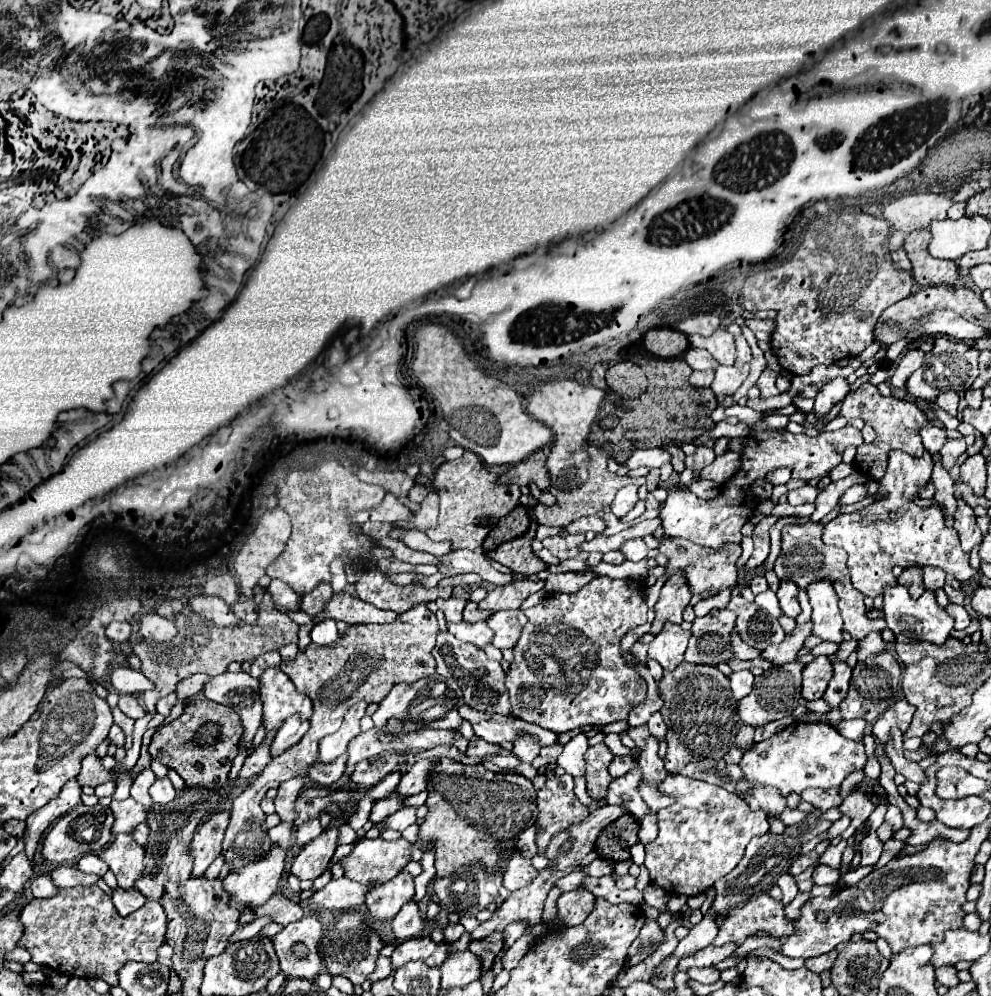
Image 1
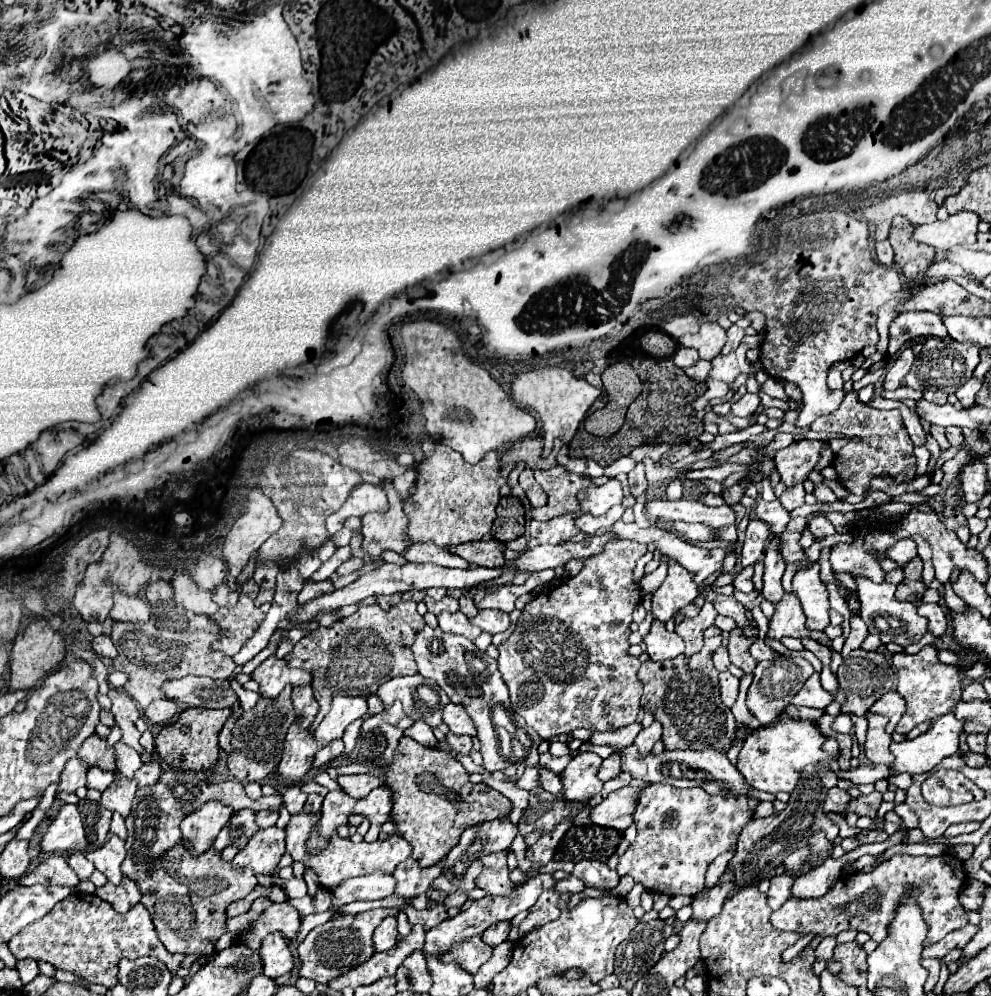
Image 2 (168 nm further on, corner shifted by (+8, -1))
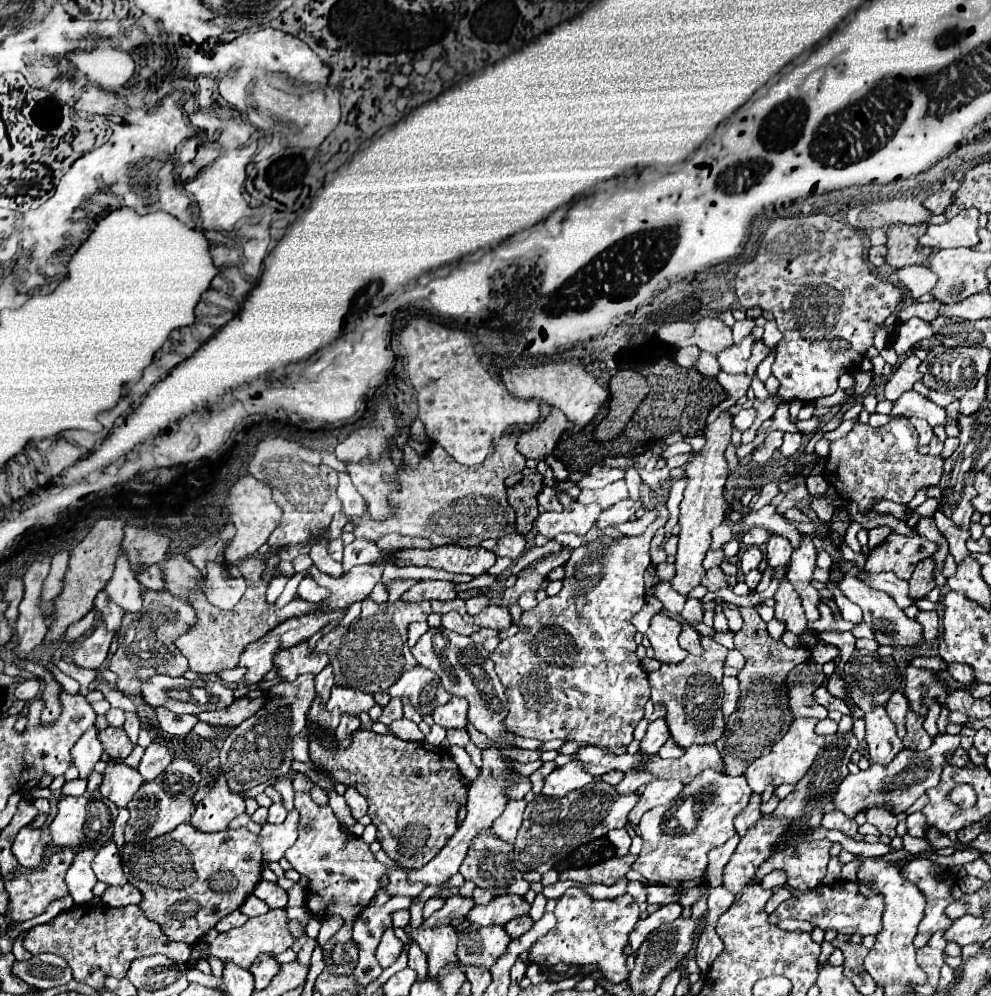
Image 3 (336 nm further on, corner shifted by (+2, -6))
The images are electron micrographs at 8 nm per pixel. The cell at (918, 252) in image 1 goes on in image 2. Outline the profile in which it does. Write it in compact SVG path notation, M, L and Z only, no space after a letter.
M903 216L893 218L889 242L895 250L895 264L897 268L901 268L903 276L909 282L923 280L927 268L935 260L935 250L927 244L913 240L911 236L913 236L913 226Z

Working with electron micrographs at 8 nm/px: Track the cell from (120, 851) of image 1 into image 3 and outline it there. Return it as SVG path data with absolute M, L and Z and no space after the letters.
M113 841L107 843L105 847L101 847L97 857L93 859L93 871L95 871L97 879L107 885L125 885L127 883L127 877L121 869L119 849Z

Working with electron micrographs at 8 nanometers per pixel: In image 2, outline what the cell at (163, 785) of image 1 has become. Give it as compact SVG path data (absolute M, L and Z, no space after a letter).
M153 760L151 764L143 764L137 772L135 772L135 780L137 786L147 786L147 784L155 784L155 780L159 780L161 776L161 766L157 760Z

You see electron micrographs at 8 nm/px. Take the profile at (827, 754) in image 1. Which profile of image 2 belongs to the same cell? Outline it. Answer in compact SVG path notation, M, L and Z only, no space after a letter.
M781 720L777 726L765 726L751 732L745 740L739 758L737 770L745 776L745 780L757 788L771 794L777 792L793 792L797 782L801 780L801 770L809 764L827 764L831 766L839 756L831 756L823 750L825 736L819 732L815 722L807 720Z

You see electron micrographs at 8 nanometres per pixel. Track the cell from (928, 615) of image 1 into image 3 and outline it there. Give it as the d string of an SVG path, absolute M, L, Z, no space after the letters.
M847 573L841 577L841 581L837 583L837 587L841 589L841 593L843 593L849 601L857 603L857 605L863 609L863 621L873 629L875 639L877 639L879 645L893 645L893 647L903 645L903 647L907 647L907 645L915 645L915 643L923 637L923 627L921 627L915 619L909 619L909 617L895 605L895 601L893 601L887 593L875 591L875 589L867 587L863 581L859 581L857 577L847 575Z

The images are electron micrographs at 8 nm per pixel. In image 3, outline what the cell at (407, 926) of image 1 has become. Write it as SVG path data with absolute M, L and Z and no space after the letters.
M387 929L387 931L383 933L383 937L381 937L381 943L379 943L377 951L375 951L375 957L377 957L379 965L381 965L383 969L387 969L391 963L395 963L395 959L399 957L401 951L403 951L401 941L395 937L393 929Z

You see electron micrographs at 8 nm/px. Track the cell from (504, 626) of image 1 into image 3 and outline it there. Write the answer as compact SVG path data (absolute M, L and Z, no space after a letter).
M495 603L487 605L479 615L463 615L463 619L477 627L491 627L495 631L505 631L511 625L509 609L495 605Z

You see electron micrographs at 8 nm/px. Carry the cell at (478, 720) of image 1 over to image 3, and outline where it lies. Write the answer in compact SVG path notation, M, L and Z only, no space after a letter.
M451 697L445 705L439 705L431 711L437 725L451 729L451 727L467 727L467 705L461 697Z

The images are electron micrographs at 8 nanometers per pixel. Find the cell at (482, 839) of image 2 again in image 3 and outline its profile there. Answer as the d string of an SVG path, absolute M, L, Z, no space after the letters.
M525 799L509 801L507 807L505 807L505 811L497 817L497 821L493 821L491 831L493 831L497 837L501 837L503 841L513 843L513 841L515 841L515 835L517 835L517 829L521 827L521 821L523 821L525 805L527 805Z

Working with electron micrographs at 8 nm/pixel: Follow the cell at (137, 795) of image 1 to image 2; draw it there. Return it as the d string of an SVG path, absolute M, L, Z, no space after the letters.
M117 742L117 744L113 746L113 750L115 750L117 772L121 772L123 776L127 776L127 778L131 780L133 774L143 766L141 756L139 756L133 748L129 748L127 744L123 744L123 742Z

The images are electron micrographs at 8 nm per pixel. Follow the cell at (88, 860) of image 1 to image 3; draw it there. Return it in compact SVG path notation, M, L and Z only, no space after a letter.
M81 849L75 855L75 861L71 863L65 883L69 887L69 895L75 903L89 903L93 899L93 885L97 883L97 877L91 869L91 861L95 857L93 849Z

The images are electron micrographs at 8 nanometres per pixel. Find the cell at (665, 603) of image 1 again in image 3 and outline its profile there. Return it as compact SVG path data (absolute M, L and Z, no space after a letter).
M721 411L721 415L703 429L703 437L707 439L707 443L685 467L687 487L685 487L685 497L681 501L681 511L679 511L681 533L679 533L679 547L677 547L677 559L675 559L677 575L671 581L673 589L683 595L687 595L693 587L697 587L701 577L705 575L705 569L701 563L711 545L711 529L721 525L721 521L725 519L725 511L729 507L727 501L723 499L723 485L727 479L725 449L731 441L731 431L733 431L731 419L733 417L729 411Z

